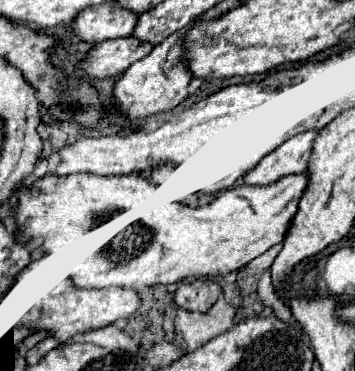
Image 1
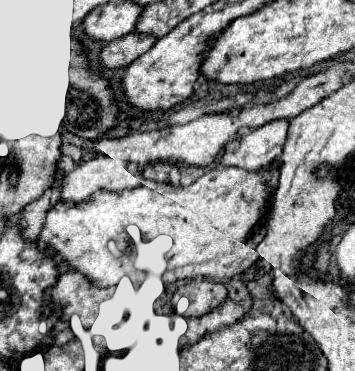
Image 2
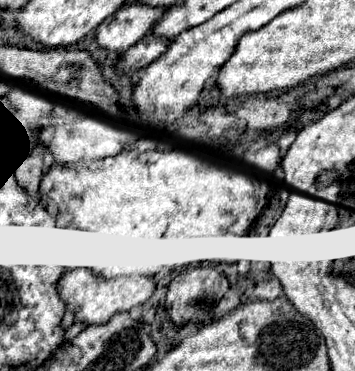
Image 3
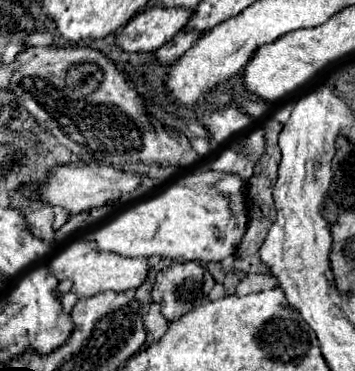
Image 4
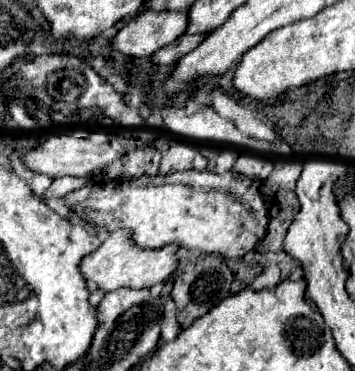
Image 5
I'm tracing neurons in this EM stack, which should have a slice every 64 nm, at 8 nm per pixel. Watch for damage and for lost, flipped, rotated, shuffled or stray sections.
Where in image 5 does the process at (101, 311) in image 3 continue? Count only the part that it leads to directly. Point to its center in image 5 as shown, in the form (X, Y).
(118, 264)

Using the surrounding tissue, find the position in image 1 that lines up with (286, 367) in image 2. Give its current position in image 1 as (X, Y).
(279, 362)

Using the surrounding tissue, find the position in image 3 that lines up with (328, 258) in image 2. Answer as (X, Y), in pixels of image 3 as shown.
(341, 267)

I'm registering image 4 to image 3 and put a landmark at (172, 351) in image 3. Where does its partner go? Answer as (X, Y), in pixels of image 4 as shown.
(162, 338)

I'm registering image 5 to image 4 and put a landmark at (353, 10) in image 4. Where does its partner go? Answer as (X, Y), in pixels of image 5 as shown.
(330, 6)

